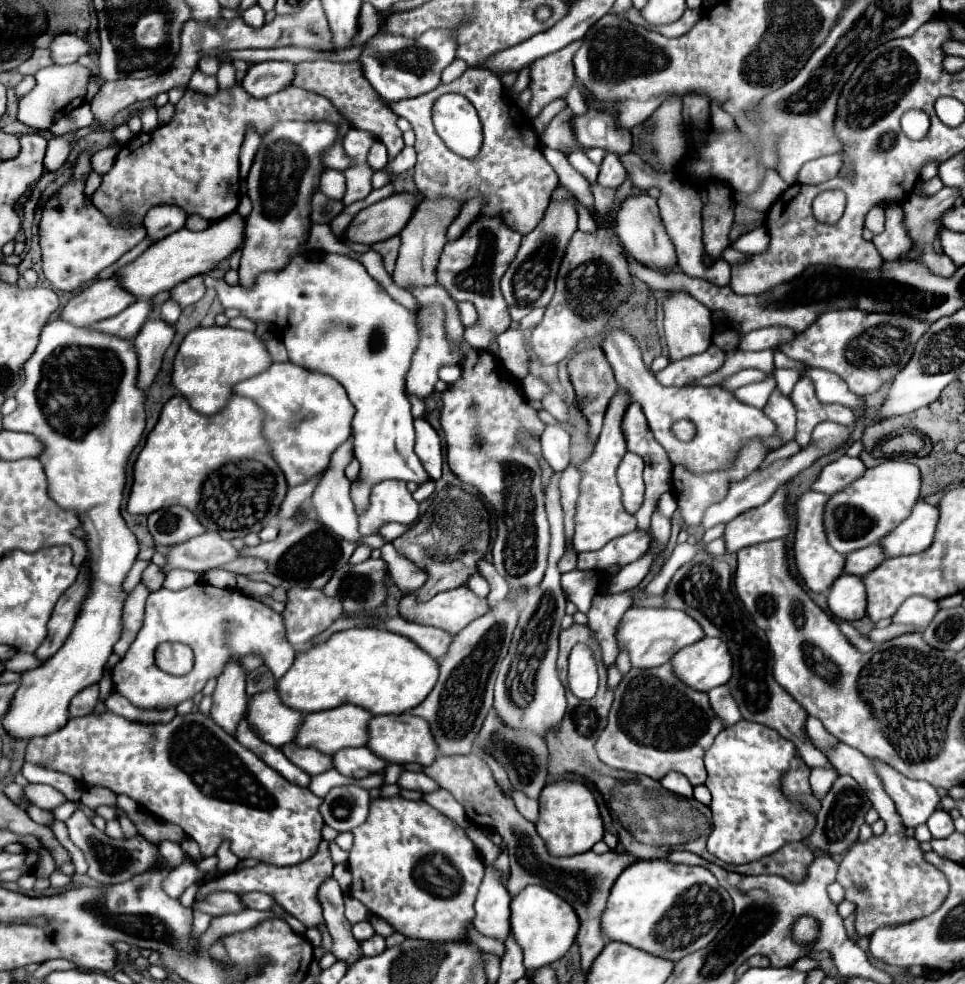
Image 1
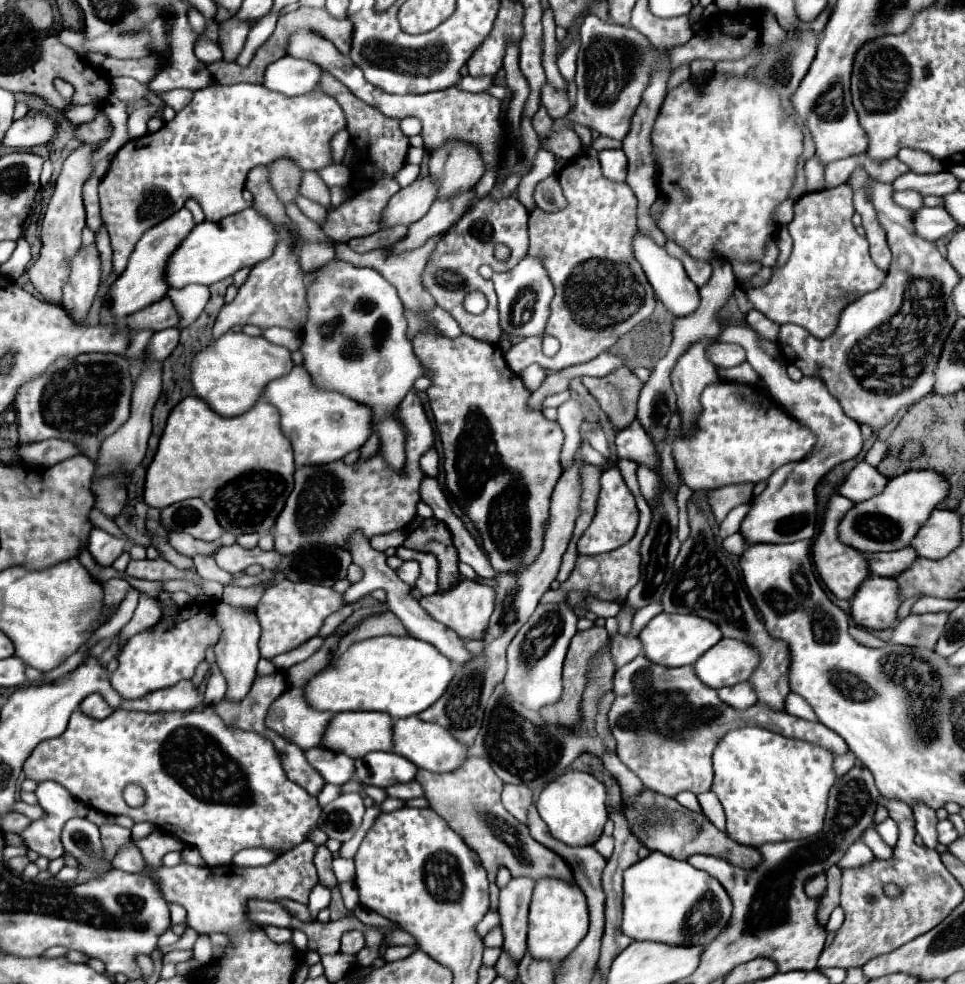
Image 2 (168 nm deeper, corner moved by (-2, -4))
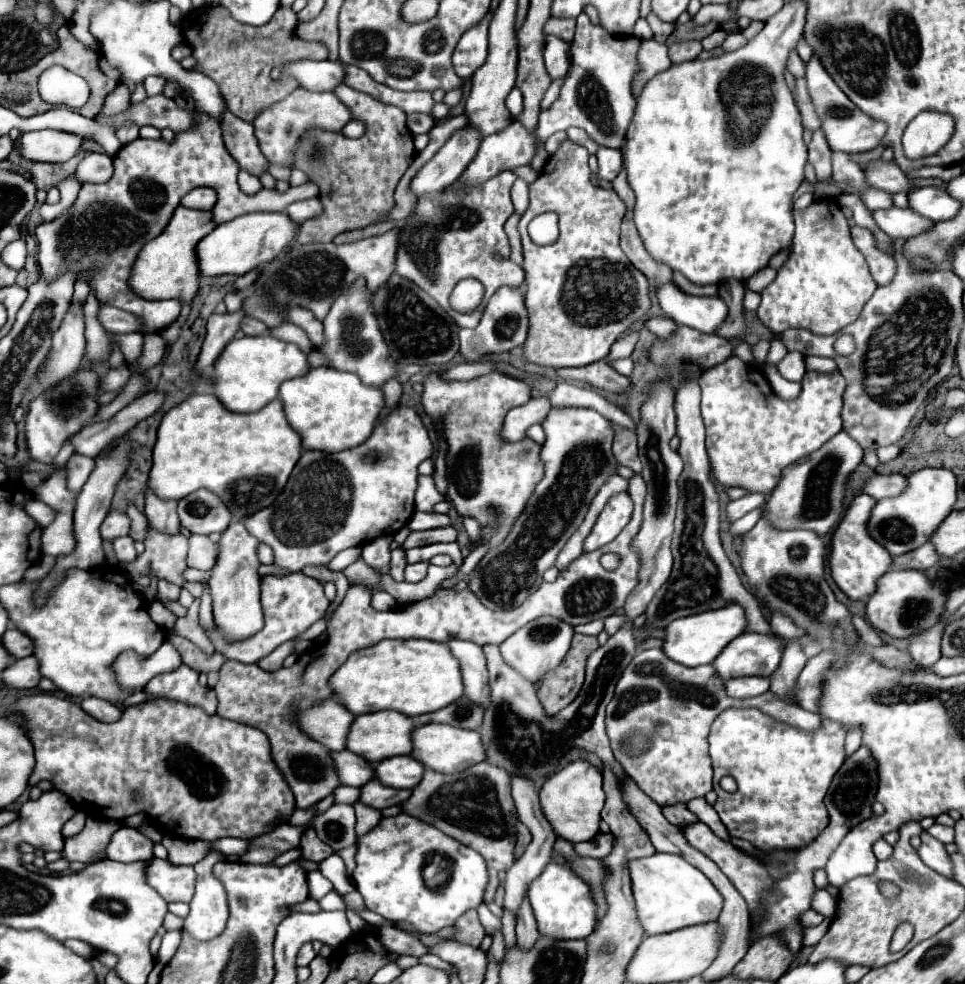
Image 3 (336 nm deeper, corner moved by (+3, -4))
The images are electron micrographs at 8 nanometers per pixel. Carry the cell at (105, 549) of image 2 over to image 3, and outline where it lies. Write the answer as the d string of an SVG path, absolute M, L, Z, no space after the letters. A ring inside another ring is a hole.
M120 509L110 511L100 527L100 533L102 533L102 539L108 539L108 541L128 535L130 533L130 517Z

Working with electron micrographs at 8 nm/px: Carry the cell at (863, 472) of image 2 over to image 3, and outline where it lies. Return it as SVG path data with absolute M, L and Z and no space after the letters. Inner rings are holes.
M874 475L866 481L864 493L872 495L874 499L886 499L902 495L908 487L908 479L904 475Z

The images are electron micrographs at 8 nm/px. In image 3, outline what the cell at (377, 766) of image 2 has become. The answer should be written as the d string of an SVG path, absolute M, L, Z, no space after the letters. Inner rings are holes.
M398 755L394 759L384 759L376 765L376 779L396 789L414 789L422 777L426 767L414 759L412 755Z

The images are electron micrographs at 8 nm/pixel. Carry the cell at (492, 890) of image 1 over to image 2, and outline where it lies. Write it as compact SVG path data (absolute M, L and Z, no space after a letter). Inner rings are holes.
M487 911L487 913L485 913L485 917L481 919L481 923L477 925L477 933L483 937L483 935L487 935L493 927L497 927L499 923L501 923L499 913L497 913L497 911Z

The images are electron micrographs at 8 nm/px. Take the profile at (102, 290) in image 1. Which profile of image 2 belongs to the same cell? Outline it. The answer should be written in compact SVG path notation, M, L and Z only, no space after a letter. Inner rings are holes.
M183 207L175 215L167 217L165 221L161 221L155 227L145 231L145 235L141 237L141 241L137 243L135 251L129 257L127 269L113 283L113 305L111 305L111 315L113 317L117 317L117 319L129 317L129 315L149 307L151 303L155 303L155 301L159 301L167 295L169 287L163 281L163 269L165 269L165 263L167 263L167 257L175 251L175 247L181 243L181 239L185 239L189 235L189 231L193 227L195 227L193 217Z

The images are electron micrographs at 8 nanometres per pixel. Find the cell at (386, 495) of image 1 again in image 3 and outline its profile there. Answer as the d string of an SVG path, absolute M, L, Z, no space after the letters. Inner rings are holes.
M400 405L390 415L382 417L372 435L358 447L344 449L338 453L326 451L304 451L296 463L284 491L276 501L248 517L242 519L246 529L270 545L276 555L276 565L290 569L292 573L308 565L326 565L338 551L348 547L360 547L384 533L396 533L408 525L408 519L414 515L414 491L418 479L418 465L432 457L434 447L428 437L422 419L414 409Z

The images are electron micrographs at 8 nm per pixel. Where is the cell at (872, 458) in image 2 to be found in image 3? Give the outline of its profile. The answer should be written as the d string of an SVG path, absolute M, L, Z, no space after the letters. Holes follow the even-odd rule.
M890 445L890 447L880 447L876 453L878 453L878 459L882 461L882 463L888 463L888 461L892 461L892 459L896 459L898 455L900 455L900 447L898 445Z

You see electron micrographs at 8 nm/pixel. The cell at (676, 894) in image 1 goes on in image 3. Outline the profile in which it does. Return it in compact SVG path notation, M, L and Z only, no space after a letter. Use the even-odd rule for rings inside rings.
M654 853L646 859L636 859L630 863L630 875L638 917L646 935L672 933L688 925L716 921L722 911L724 899L712 881L678 855Z

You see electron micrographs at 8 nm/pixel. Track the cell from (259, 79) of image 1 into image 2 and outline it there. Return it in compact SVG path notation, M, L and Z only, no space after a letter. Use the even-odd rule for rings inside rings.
M285 55L265 69L263 87L267 87L269 91L283 93L287 97L303 95L317 87L319 75L321 67L317 67L315 63Z

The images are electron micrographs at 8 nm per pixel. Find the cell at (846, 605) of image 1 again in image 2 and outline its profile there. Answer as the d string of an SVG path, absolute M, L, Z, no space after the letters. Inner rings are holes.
M869 575L849 599L851 617L865 629L889 629L899 609L897 587L893 579Z

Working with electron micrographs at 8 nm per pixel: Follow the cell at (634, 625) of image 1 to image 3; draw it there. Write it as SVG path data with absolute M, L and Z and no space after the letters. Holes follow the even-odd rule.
M728 603L726 607L714 609L714 611L704 611L698 615L690 615L690 617L682 617L676 619L674 623L670 623L666 627L666 637L664 637L664 651L670 659L674 659L676 663L682 663L686 667L700 667L700 665L708 665L712 663L722 651L724 647L736 639L738 635L742 635L748 627L748 619L744 609L738 603Z

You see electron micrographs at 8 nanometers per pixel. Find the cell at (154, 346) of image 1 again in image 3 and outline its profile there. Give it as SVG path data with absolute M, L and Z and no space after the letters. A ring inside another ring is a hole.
M120 437L116 441L116 445L110 451L104 451L96 457L96 469L92 471L90 479L86 481L86 485L82 487L82 491L78 493L76 499L76 507L74 507L74 525L72 525L72 533L76 539L76 547L72 553L68 555L58 555L54 567L50 569L50 573L38 581L38 589L34 591L34 605L36 607L44 607L46 601L50 599L52 591L62 583L62 579L66 577L66 573L70 569L96 569L104 563L104 551L102 551L102 537L100 537L100 525L106 517L106 511L110 511L110 501L114 495L114 489L118 485L118 481L122 479L124 471L128 467L128 443L124 437Z

